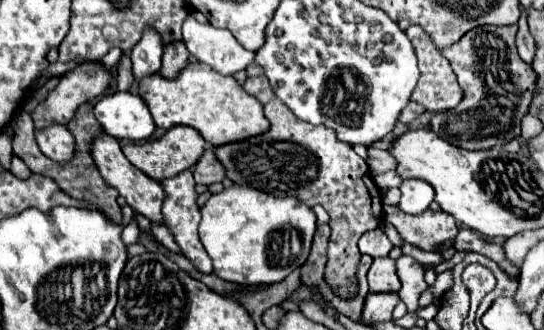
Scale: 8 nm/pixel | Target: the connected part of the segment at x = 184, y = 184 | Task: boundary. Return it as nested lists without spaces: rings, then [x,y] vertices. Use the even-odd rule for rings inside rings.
[[[184,170],[180,174],[176,174],[174,178],[166,178],[160,182],[164,188],[164,208],[162,208],[162,216],[164,216],[164,224],[168,226],[168,230],[174,234],[176,244],[180,246],[182,254],[194,264],[196,270],[200,272],[212,272],[212,262],[208,260],[208,254],[204,252],[200,240],[198,240],[198,222],[200,222],[200,208],[196,204],[198,200],[198,192],[196,192],[196,184],[192,178],[190,170]]]

